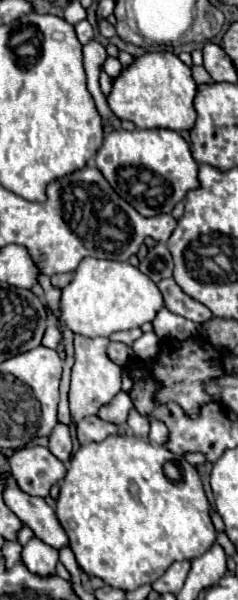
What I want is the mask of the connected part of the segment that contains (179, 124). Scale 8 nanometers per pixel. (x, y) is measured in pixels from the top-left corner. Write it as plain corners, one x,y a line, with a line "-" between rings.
152,51
134,57
132,65
120,69
112,79
112,91
106,101
114,115
132,121
138,129
162,127
188,131
192,119
196,119
196,111
192,111
192,95
196,95
196,81
192,79
190,67
170,51

